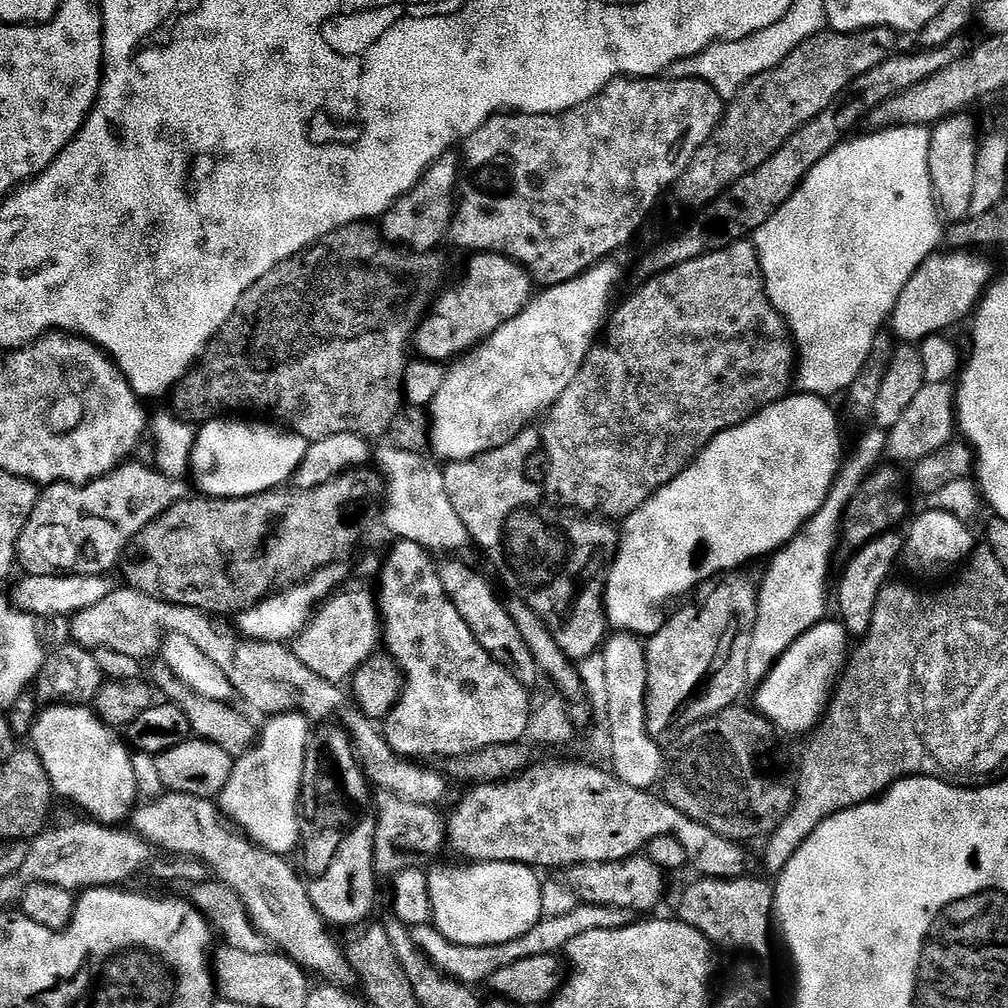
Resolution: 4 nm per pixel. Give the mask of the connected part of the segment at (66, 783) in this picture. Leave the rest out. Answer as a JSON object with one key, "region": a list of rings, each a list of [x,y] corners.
{"region":[[[79,704],[45,707],[32,727],[31,740],[31,747],[46,766],[57,797],[73,800],[98,824],[120,826],[131,817],[138,804],[133,753],[121,733],[108,727],[91,707]]]}

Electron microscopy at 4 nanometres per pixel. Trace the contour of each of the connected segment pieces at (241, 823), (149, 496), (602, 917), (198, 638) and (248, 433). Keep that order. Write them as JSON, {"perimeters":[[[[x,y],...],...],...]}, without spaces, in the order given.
{"perimeters":[[[[264,724],[268,732],[260,732],[256,745],[249,748],[243,755],[237,757],[232,765],[231,776],[227,780],[226,786],[218,797],[218,806],[221,813],[235,826],[238,827],[242,832],[246,833],[248,839],[255,841],[260,848],[264,848],[267,852],[274,853],[276,855],[288,856],[289,853],[299,844],[302,840],[302,816],[300,813],[300,807],[302,804],[303,795],[303,783],[305,774],[305,754],[308,752],[312,732],[272,732],[272,728],[269,728]]],[[[125,462],[120,467],[115,468],[110,474],[106,474],[102,478],[92,480],[89,484],[49,484],[43,489],[38,498],[38,502],[34,506],[34,510],[30,514],[30,518],[26,522],[26,526],[22,530],[20,540],[16,543],[16,555],[18,557],[19,567],[30,576],[103,576],[111,573],[111,568],[121,563],[124,551],[128,548],[129,542],[142,530],[146,530],[146,526],[150,526],[150,522],[154,522],[166,510],[170,510],[170,506],[174,506],[180,500],[189,499],[187,483],[184,480],[171,480],[156,471],[155,467],[144,464],[132,464],[133,462]]],[[[577,903],[570,914],[561,916],[544,916],[526,934],[514,938],[510,942],[498,942],[490,946],[462,946],[448,940],[439,929],[432,932],[432,952],[430,959],[436,967],[442,969],[453,980],[469,986],[489,981],[494,970],[502,970],[504,966],[514,966],[514,962],[522,962],[522,958],[535,958],[538,954],[560,954],[568,947],[568,943],[578,934],[587,934],[590,930],[610,930],[611,928],[625,928],[633,923],[633,913],[627,908],[611,908],[597,904]]],[[[114,588],[97,605],[76,613],[71,622],[73,643],[88,651],[108,647],[141,662],[152,655],[155,657],[169,634],[180,632],[222,668],[235,688],[235,695],[244,699],[253,713],[265,712],[268,718],[283,712],[299,712],[312,722],[328,722],[344,708],[345,689],[334,682],[326,682],[322,674],[314,674],[287,643],[249,640],[228,628],[219,628],[209,613],[167,604],[142,594],[137,588]]],[[[217,418],[199,425],[196,446],[192,451],[191,475],[196,475],[196,484],[205,496],[257,496],[273,488],[287,485],[306,457],[309,441],[303,440],[297,432],[272,422],[251,424],[248,418]]]]}

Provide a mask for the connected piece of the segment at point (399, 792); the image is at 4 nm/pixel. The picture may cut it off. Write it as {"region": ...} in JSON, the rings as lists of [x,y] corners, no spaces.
{"region":[[[349,706],[344,712],[343,727],[348,729],[348,735],[352,737],[353,745],[364,765],[364,772],[369,781],[377,789],[385,793],[400,796],[403,800],[409,800],[415,804],[427,804],[429,806],[440,806],[440,803],[448,796],[449,781],[443,772],[432,768],[419,768],[419,763],[409,762],[407,759],[396,755],[390,746],[390,742],[384,736],[381,725],[361,712],[355,706]]]}

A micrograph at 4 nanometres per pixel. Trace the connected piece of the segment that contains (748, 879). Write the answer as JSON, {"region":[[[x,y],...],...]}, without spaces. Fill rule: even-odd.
{"region":[[[746,874],[738,879],[734,880],[724,880],[724,879],[710,879],[708,877],[699,877],[697,881],[692,883],[684,892],[680,904],[678,906],[678,912],[676,912],[677,917],[683,921],[684,924],[689,925],[692,929],[698,930],[703,936],[707,937],[712,943],[720,944],[720,942],[728,942],[734,944],[740,948],[744,948],[758,956],[766,955],[770,950],[770,930],[772,934],[772,929],[774,926],[774,915],[776,906],[776,887],[773,881],[766,881],[762,878],[756,878],[751,876],[751,874]]]}

